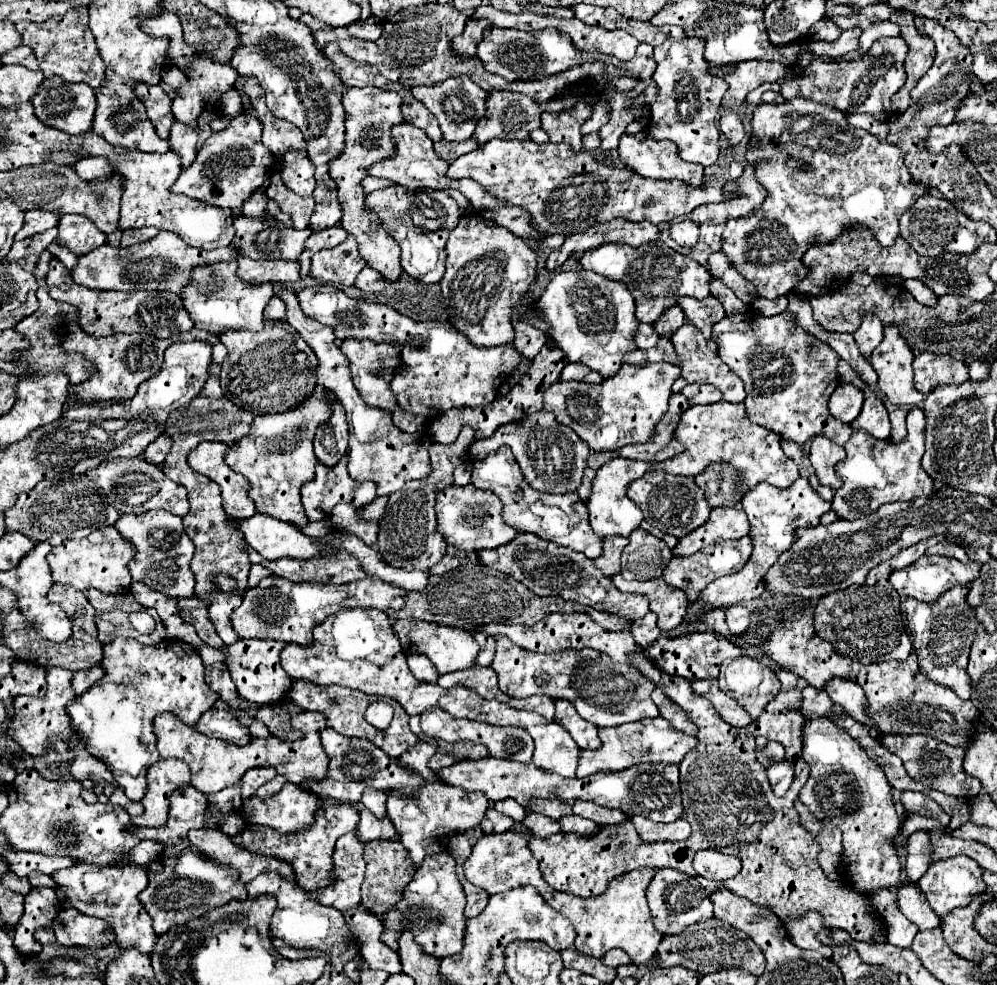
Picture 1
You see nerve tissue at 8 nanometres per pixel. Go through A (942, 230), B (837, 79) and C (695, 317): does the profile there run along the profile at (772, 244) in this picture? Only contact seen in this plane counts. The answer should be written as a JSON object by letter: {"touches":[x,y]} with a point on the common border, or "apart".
{"A":{"touches":[906,210]},"B":{"touches":[818,103]},"C":"apart"}

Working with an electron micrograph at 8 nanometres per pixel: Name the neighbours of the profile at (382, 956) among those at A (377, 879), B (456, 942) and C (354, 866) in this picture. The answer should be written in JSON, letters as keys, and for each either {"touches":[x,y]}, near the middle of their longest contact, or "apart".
{"A":{"touches":[370,912]},"B":{"touches":[382,937]},"C":{"touches":[352,908]}}

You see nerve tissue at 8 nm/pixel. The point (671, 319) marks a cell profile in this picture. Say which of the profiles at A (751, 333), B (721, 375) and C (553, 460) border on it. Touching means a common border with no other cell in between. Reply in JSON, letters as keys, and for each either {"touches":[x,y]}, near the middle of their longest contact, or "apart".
{"A":"apart","B":{"touches":[677,329]},"C":"apart"}

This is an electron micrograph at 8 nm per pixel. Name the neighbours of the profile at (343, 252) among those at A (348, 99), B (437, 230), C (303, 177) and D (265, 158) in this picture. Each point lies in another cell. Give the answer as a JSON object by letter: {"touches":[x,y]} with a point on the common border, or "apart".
{"A":{"touches":[358,247]},"B":"apart","C":"apart","D":"apart"}

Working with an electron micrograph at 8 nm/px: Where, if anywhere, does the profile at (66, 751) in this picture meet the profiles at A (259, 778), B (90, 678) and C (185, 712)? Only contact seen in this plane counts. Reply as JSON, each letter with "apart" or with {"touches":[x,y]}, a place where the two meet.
{"A":"apart","B":{"touches":[71,684]},"C":{"touches":[83,741]}}

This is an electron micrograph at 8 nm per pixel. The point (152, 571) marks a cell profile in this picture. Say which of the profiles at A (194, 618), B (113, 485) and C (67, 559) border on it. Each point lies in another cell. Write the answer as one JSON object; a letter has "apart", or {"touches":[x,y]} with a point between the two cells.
{"A":{"touches":[185,598]},"B":{"touches":[152,510]},"C":{"touches":[135,550]}}

